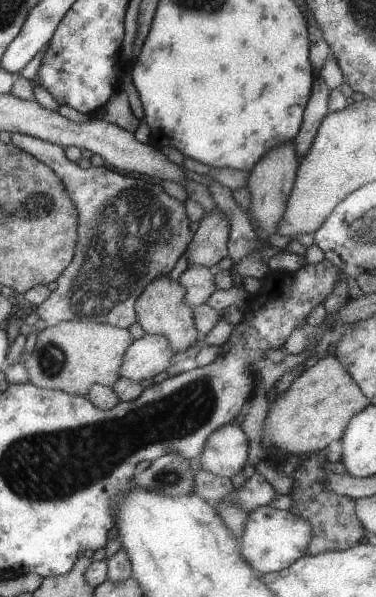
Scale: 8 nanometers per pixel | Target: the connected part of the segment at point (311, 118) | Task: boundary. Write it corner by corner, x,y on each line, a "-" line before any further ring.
318,70
317,82
314,85
310,102
306,105
301,129
294,140
297,143
296,154
298,154
299,161
302,161
302,158
308,154
324,117
329,113
330,93
330,88
321,77
321,70

